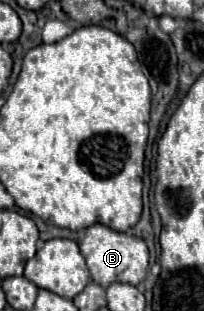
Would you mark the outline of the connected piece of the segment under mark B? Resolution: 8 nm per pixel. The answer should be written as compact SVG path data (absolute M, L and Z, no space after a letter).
M94 224L90 228L86 228L86 236L80 244L80 252L88 264L92 282L100 284L100 286L110 286L114 282L124 282L124 284L132 284L138 286L148 272L148 248L144 244L144 240L136 238L136 236L128 236L116 230L106 228L104 224Z

